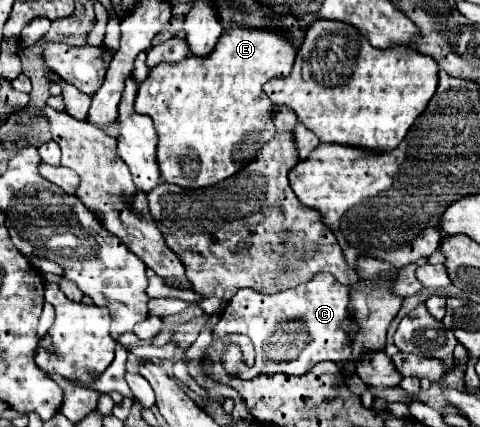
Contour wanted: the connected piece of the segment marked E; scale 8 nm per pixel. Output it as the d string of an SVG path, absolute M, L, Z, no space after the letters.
M232 23L206 57L186 55L186 59L178 63L160 63L150 69L146 81L138 87L134 107L138 113L150 115L154 121L160 139L158 165L162 181L183 189L200 189L238 173L248 161L256 159L260 149L276 135L276 109L270 97L266 97L262 85L270 81L270 77L286 75L294 65L296 51L296 45L282 27L252 29Z

